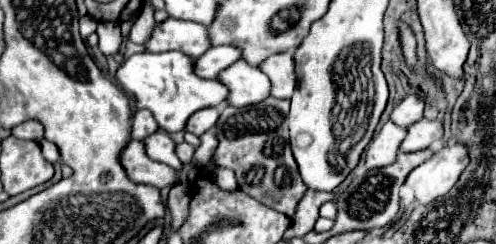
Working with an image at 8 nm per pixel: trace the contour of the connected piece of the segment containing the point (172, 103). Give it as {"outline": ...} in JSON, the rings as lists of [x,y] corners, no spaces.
{"outline":[[[144,51],[128,57],[116,71],[116,85],[134,99],[136,109],[152,111],[158,125],[168,133],[182,131],[192,113],[204,107],[216,107],[228,95],[228,89],[220,81],[196,77],[194,61],[178,51],[168,51],[168,53]]]}

